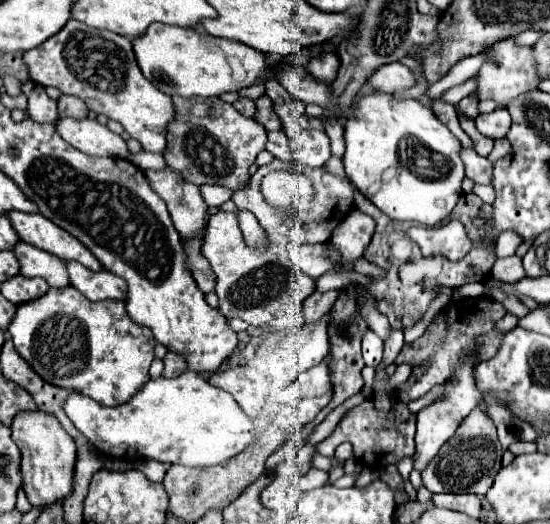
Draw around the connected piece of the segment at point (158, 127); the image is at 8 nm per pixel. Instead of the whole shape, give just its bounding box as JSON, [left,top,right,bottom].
[23,20,173,154]

